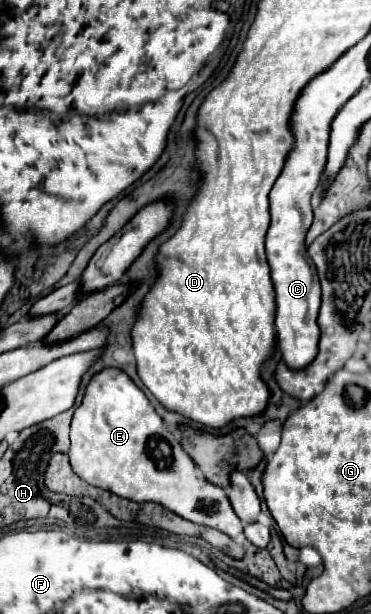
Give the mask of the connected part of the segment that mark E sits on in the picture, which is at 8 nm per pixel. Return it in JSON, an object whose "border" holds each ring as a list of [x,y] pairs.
{"border":[[[105,367],[103,371],[95,373],[91,377],[91,381],[85,389],[83,403],[75,409],[75,415],[71,421],[69,461],[71,461],[73,471],[89,485],[107,489],[119,497],[125,497],[125,499],[131,499],[137,503],[157,501],[163,507],[171,509],[173,513],[181,515],[183,519],[189,519],[193,523],[199,523],[205,527],[213,527],[233,539],[243,533],[243,521],[239,521],[239,517],[231,509],[227,493],[221,487],[217,487],[197,475],[195,463],[181,449],[181,443],[173,437],[173,433],[169,433],[163,427],[163,419],[157,415],[151,401],[133,383],[133,379],[117,367]]]}

